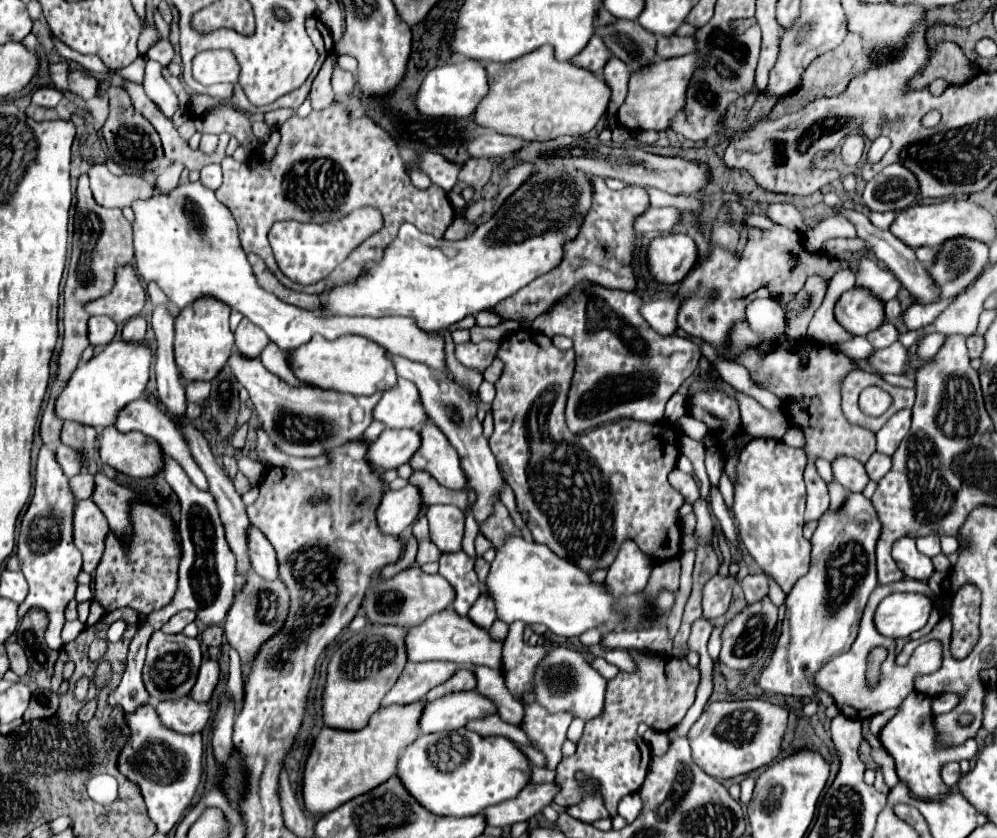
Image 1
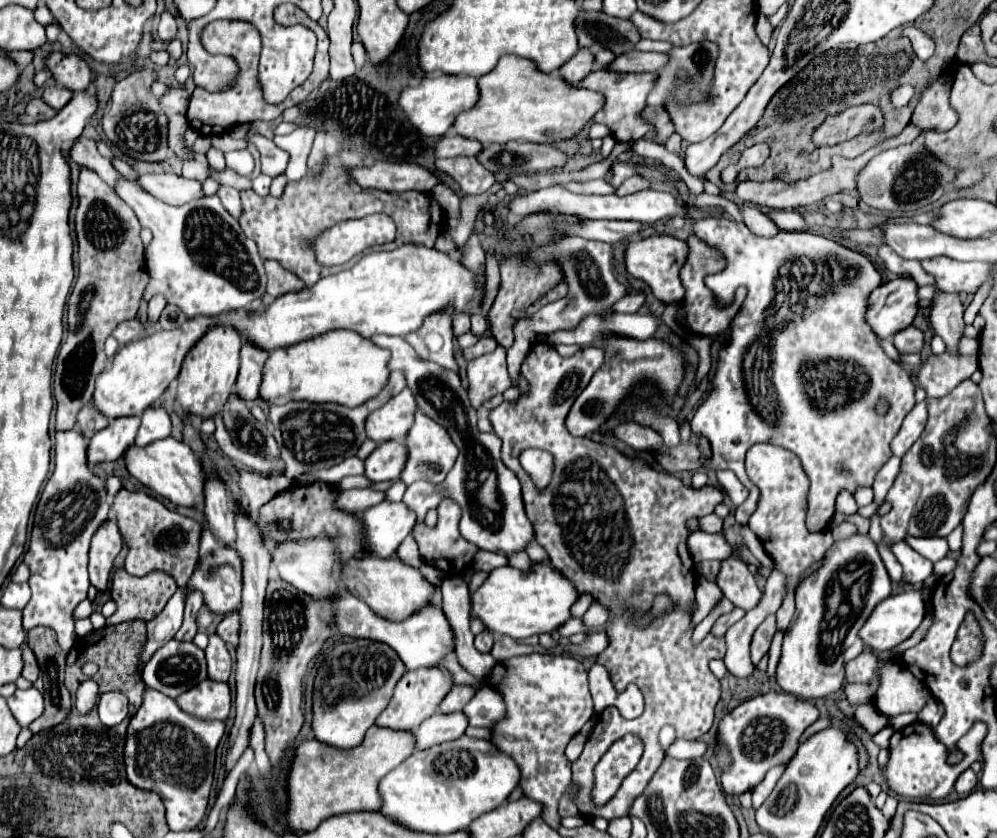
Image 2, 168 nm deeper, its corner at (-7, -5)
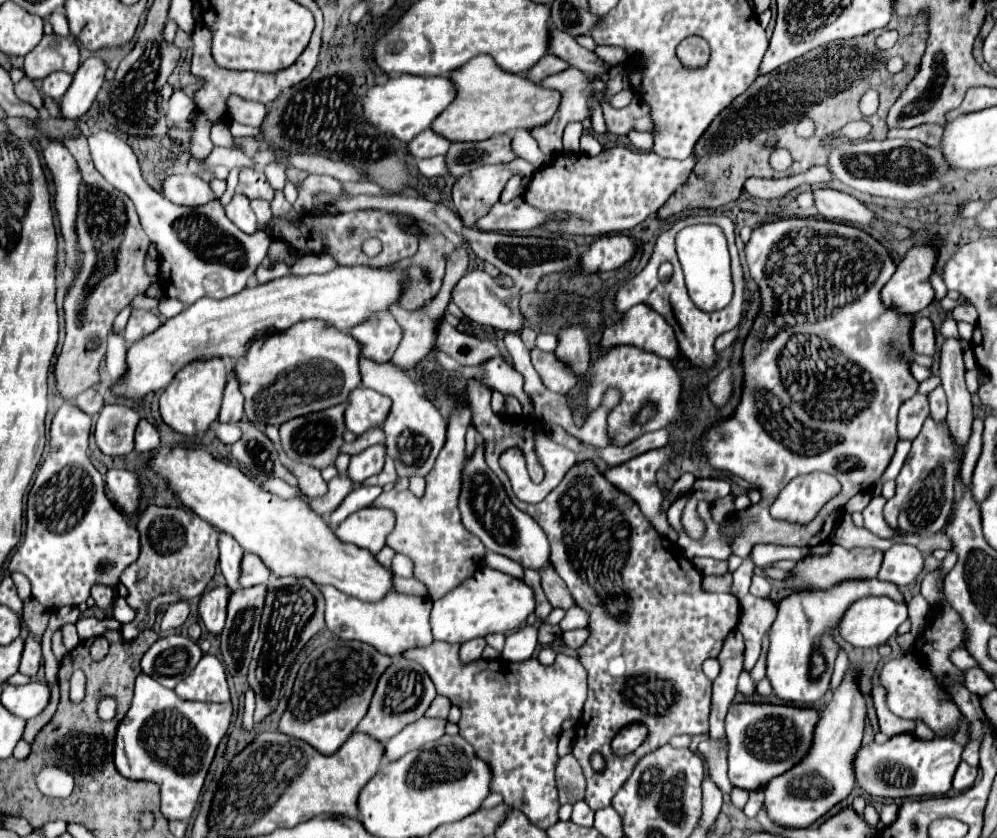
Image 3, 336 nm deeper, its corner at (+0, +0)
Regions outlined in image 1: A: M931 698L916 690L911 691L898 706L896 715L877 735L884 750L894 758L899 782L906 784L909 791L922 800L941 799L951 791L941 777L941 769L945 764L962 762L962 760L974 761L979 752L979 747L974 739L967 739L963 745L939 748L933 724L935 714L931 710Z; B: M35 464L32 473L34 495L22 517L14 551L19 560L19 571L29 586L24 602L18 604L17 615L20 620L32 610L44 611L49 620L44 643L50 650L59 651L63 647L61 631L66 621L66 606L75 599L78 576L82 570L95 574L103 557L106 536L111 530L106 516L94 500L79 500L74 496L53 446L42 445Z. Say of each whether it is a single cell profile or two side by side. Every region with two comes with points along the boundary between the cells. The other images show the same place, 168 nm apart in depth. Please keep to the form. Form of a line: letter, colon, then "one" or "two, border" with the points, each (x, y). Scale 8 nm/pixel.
A: one
B: two, border (78, 499), (72, 516), (72, 533), (75, 547), (82, 555), (82, 569)

